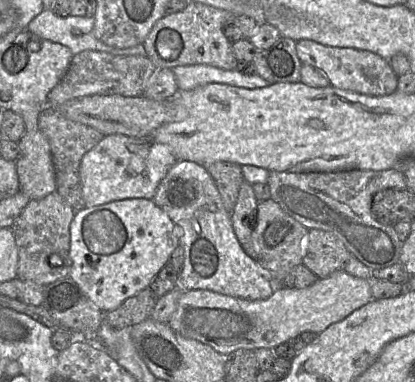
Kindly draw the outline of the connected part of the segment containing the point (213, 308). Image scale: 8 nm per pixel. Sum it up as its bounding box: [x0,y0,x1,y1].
[168,270,373,356]

